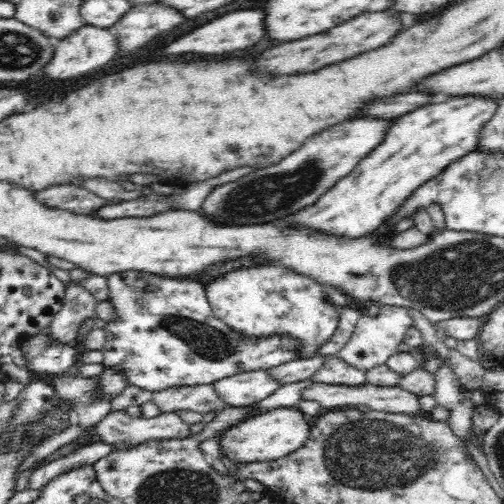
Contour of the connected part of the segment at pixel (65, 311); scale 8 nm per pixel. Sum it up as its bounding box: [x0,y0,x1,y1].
[49,284,101,344]

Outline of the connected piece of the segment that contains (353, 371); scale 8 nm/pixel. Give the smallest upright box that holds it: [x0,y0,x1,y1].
[311,355,368,386]

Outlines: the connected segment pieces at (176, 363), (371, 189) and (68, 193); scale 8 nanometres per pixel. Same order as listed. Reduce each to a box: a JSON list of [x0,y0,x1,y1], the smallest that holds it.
[[101,270,304,392],[281,96,500,238],[36,184,108,215]]

